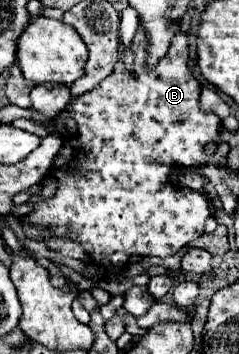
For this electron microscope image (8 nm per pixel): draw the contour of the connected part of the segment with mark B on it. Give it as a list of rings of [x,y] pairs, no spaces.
[[[137,28],[137,34],[131,42],[131,52],[135,54],[135,70],[129,72],[123,64],[123,58],[115,64],[113,72],[99,82],[91,92],[75,96],[67,108],[65,116],[77,122],[77,132],[71,136],[75,140],[73,156],[77,162],[69,164],[69,170],[51,168],[49,174],[57,182],[57,190],[51,198],[41,200],[43,184],[31,186],[31,214],[25,214],[21,224],[27,228],[45,228],[53,236],[71,238],[81,244],[85,254],[95,266],[105,268],[105,272],[119,274],[123,264],[129,262],[131,256],[173,256],[185,244],[199,238],[203,234],[207,218],[211,218],[211,204],[203,192],[183,188],[173,182],[175,166],[195,166],[199,172],[207,162],[203,154],[203,146],[207,142],[219,142],[221,118],[213,112],[203,112],[199,104],[201,84],[189,72],[189,44],[187,32],[179,30],[169,46],[169,52],[157,62],[157,66],[149,66],[147,60],[147,32],[145,28]]]

